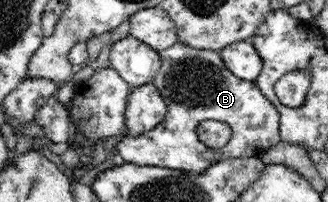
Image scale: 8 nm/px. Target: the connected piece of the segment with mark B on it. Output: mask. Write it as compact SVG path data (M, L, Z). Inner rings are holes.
M177 41L171 47L165 48L165 51L160 51L159 55L160 70L152 83L167 105L166 117L154 129L145 131L139 136L126 137L117 145L118 155L125 162L135 163L135 165L158 165L174 173L193 172L199 175L204 174L213 162L219 162L221 158L260 159L271 147L281 142L280 116L275 106L261 93L254 81L245 81L233 75L233 72L229 71L224 64L220 52L198 50ZM206 120L229 125L233 135L226 147L213 150L201 142L200 137L197 136L197 125Z

